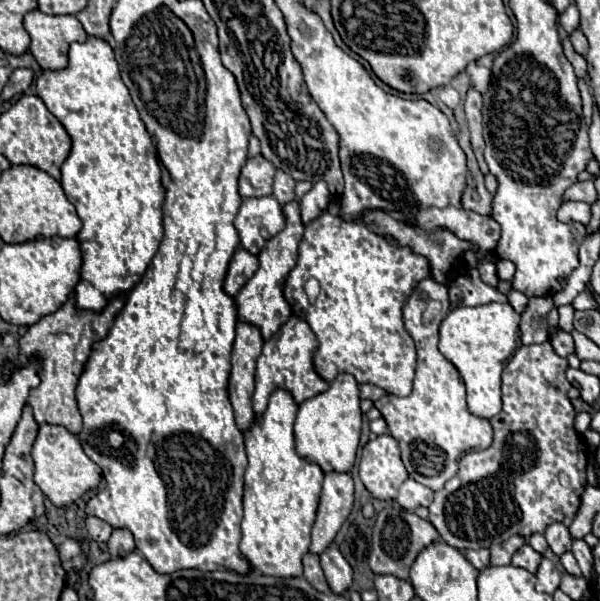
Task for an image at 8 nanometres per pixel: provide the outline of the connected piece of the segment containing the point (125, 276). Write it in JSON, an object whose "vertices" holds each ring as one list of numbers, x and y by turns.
{"vertices":[[89,36,85,42,75,42,69,48,69,64,63,70,43,70,37,78,37,96,45,102,51,114,59,118,71,136,71,152,61,164,61,186,67,200,75,204,83,228,77,236,81,244,81,278,75,286,77,306,103,310,109,298,129,292,143,276,151,258,155,256,163,238,163,198,165,188,161,184,161,164,153,146,153,140,131,100,127,86,121,80,119,66,113,56,113,48,97,36]]}

